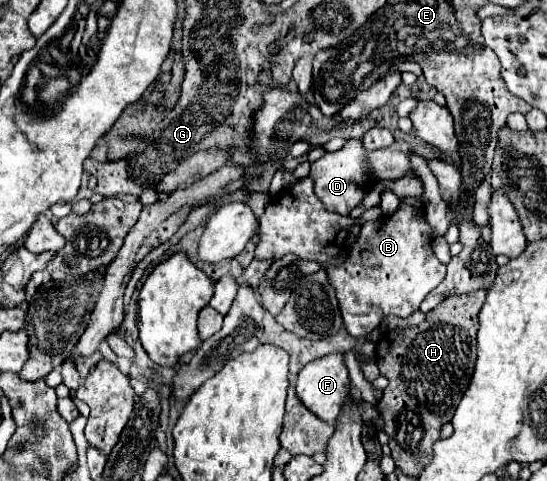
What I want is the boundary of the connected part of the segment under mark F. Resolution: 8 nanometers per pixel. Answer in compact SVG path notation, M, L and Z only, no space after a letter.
M333 352L333 354L321 356L319 360L313 360L311 364L307 364L299 372L299 376L297 376L297 396L321 420L335 422L335 418L339 416L345 400L349 398L349 392L351 392L349 384L351 384L351 380L349 380L349 372L347 372L343 354L341 352Z

